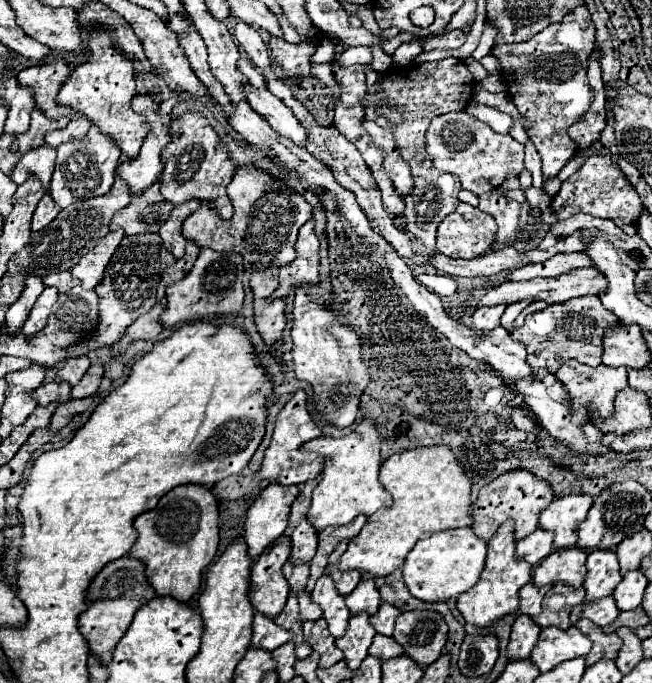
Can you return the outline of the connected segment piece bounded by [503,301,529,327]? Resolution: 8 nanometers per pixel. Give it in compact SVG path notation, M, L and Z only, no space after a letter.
M519 301L519 303L515 303L515 305L509 305L509 307L505 309L505 313L503 313L503 327L509 327L511 321L527 307L527 303L529 303L529 301Z

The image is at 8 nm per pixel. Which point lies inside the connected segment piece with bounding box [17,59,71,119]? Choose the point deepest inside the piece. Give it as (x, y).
(44, 80)

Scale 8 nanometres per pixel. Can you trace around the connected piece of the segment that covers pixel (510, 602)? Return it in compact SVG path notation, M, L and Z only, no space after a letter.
M505 521L497 533L487 543L487 561L481 573L481 579L457 599L457 609L461 611L463 619L477 627L489 627L497 619L511 615L519 609L519 589L531 581L533 567L525 561L515 557L515 537L513 537L513 521Z

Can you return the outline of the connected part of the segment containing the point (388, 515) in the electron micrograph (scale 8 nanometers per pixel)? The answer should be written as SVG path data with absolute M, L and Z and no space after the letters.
M433 445L433 447L417 447L411 451L395 453L387 461L383 461L381 471L379 471L379 483L391 493L393 505L387 509L381 509L379 513L373 513L361 533L351 539L347 545L347 551L341 555L339 561L339 571L361 571L361 573L373 573L375 577L385 577L399 569L409 553L409 549L415 547L419 539L425 535L431 535L435 531L447 531L447 529L457 529L457 527L467 527L471 525L471 481L465 475L465 471L459 467L453 451L445 445Z

